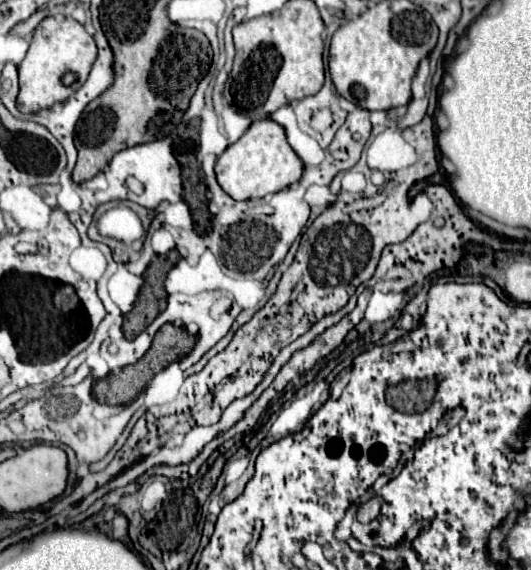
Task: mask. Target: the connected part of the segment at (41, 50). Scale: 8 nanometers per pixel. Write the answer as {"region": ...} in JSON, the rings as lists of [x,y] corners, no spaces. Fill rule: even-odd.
{"region":[[[47,17],[33,33],[33,41],[25,59],[19,63],[19,97],[21,113],[37,113],[53,103],[67,101],[85,81],[97,59],[95,39],[85,27],[71,17]]]}

